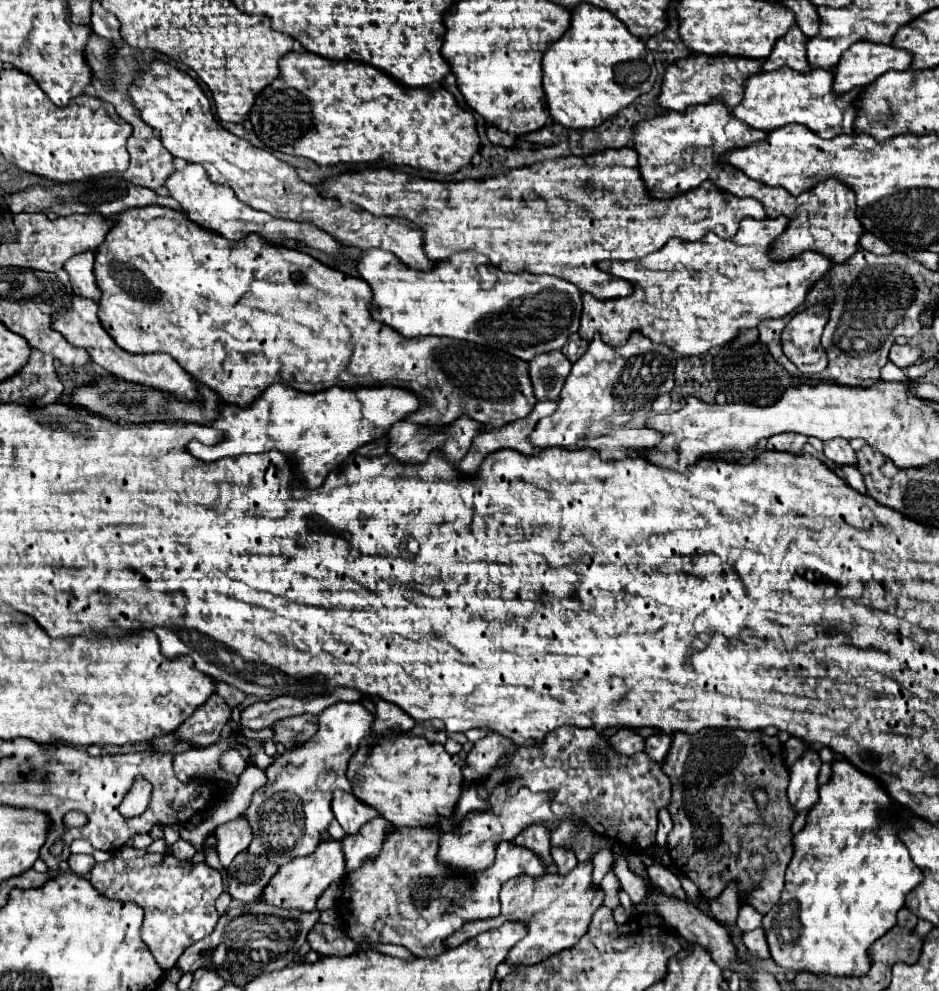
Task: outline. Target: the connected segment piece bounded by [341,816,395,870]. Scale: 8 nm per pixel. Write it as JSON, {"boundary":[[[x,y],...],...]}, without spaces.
{"boundary":[[[373,818],[359,830],[355,836],[345,836],[343,838],[343,852],[347,860],[347,870],[355,870],[355,866],[361,866],[365,860],[377,858],[381,852],[383,842],[387,840],[387,834],[391,834],[395,826],[387,822],[385,818]]]}

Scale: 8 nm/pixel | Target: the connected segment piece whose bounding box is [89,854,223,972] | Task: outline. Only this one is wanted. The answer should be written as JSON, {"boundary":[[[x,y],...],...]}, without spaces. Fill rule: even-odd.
{"boundary":[[[145,854],[133,860],[111,858],[93,866],[89,882],[103,898],[137,902],[145,910],[143,942],[165,972],[175,966],[187,946],[209,936],[219,920],[215,900],[223,892],[223,878],[207,862],[195,864],[171,854]]]}

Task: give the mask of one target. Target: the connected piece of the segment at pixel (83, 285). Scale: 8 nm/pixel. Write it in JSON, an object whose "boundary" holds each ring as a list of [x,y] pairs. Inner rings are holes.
{"boundary":[[[83,252],[83,254],[77,254],[75,258],[67,260],[63,264],[63,268],[69,274],[69,282],[75,290],[75,294],[97,302],[101,298],[101,292],[97,288],[95,276],[93,276],[93,260],[95,260],[93,252]]]}

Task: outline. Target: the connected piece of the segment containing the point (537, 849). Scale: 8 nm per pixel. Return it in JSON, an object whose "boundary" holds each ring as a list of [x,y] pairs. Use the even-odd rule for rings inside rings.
{"boundary":[[[539,824],[539,826],[529,826],[527,830],[523,830],[515,840],[513,840],[517,846],[523,846],[523,848],[529,848],[533,850],[539,860],[543,862],[545,868],[549,868],[553,864],[550,854],[550,831],[547,826]]]}

